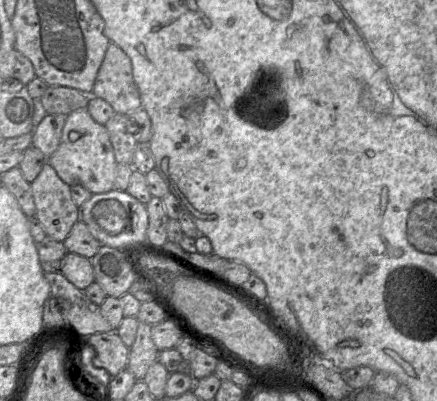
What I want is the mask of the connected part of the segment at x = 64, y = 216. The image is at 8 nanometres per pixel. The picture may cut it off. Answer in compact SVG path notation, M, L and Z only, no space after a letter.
M48 162L30 185L36 216L47 237L63 242L80 219L80 209L71 197L70 186L57 175Z

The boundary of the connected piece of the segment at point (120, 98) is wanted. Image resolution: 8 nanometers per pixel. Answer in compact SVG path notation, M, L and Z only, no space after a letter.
M114 43L108 45L97 72L92 96L108 102L115 113L126 115L141 107L140 94L134 81L131 60Z

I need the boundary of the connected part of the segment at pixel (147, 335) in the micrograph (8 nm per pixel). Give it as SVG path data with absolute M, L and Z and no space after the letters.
M139 322L136 338L129 348L129 358L126 369L136 380L143 380L147 370L158 361L159 350L151 337L151 327L144 322Z

